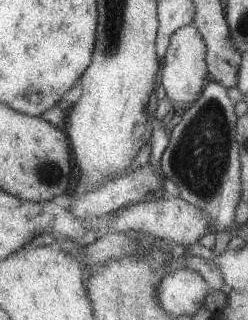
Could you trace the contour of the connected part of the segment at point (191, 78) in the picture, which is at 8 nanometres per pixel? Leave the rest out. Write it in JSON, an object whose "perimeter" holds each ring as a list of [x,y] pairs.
{"perimeter":[[[192,23],[176,29],[171,34],[168,46],[161,58],[157,78],[163,86],[166,97],[177,107],[176,110],[185,109],[201,93],[207,74],[204,55],[205,46],[202,37]]]}

